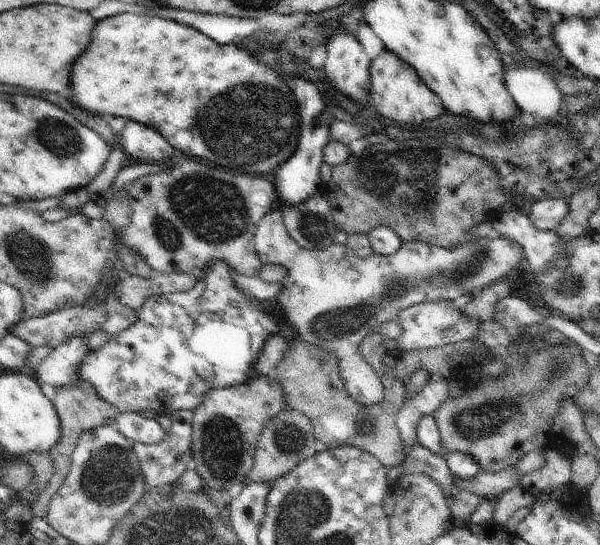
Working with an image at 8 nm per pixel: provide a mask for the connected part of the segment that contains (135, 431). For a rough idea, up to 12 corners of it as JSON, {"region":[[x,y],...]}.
{"region":[[120,412],[114,426],[130,440],[158,443],[166,433],[156,419]]}

